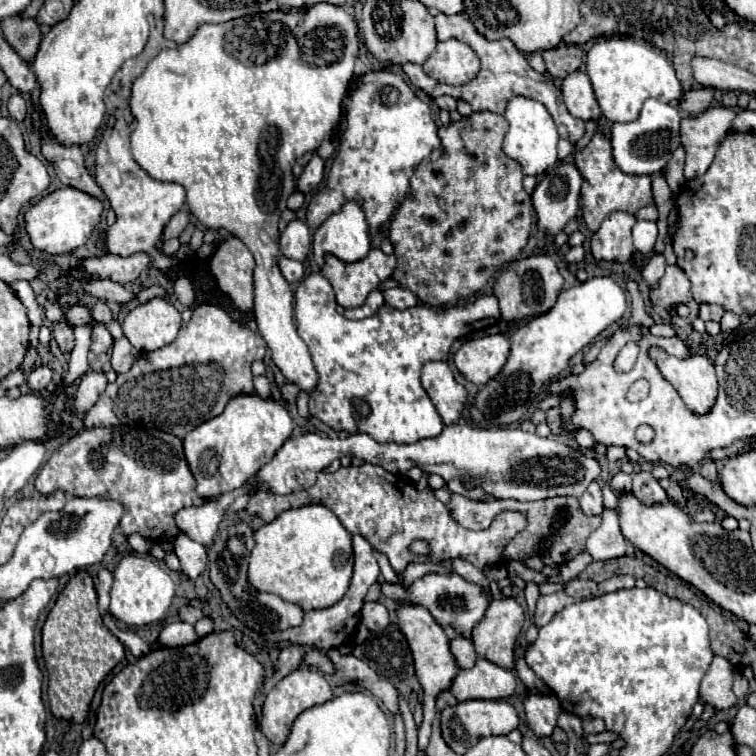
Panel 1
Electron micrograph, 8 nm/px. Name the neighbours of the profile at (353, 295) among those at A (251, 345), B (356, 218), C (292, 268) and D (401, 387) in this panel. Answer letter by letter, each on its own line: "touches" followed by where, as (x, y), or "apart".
A: apart
B: touches (344, 260)
C: apart
D: touches (330, 284)

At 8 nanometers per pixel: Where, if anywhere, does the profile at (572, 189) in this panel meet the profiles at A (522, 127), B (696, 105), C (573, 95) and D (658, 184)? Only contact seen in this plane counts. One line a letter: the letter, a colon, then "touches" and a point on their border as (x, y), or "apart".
A: touches (550, 169)
B: apart
C: apart
D: apart

